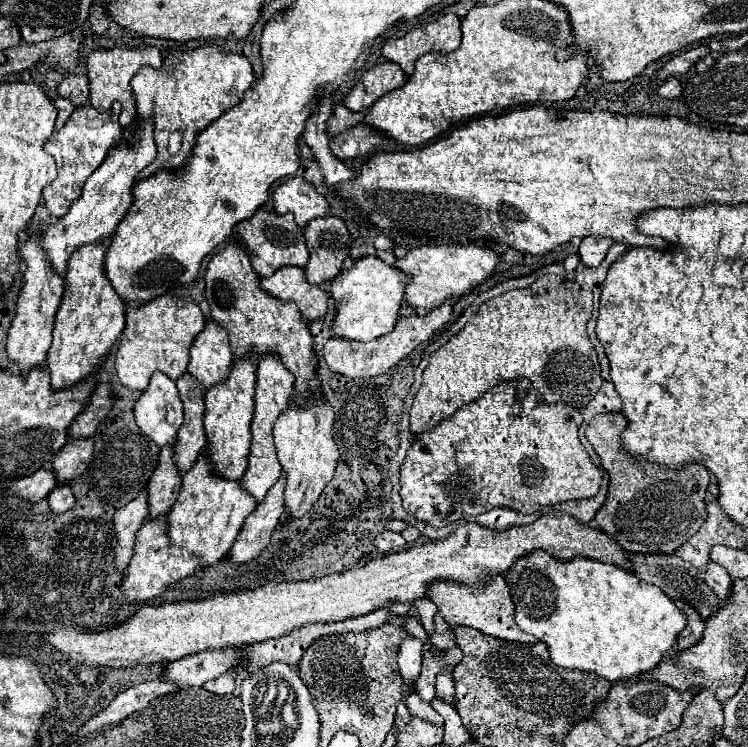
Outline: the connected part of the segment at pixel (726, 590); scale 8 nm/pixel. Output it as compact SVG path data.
M708 563L708 571L704 575L704 581L708 583L708 587L726 601L726 597L730 597L732 593L732 577L728 575L728 571L724 567L720 567L718 563Z

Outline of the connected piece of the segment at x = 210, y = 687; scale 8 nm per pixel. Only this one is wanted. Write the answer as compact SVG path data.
M224 673L224 675L220 675L218 679L206 681L202 687L204 687L206 691L210 691L210 693L216 693L216 695L232 695L234 685L236 685L236 683L234 683L232 673Z

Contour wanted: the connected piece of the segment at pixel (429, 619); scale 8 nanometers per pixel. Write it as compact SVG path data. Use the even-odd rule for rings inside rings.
M422 597L422 599L414 601L414 608L417 614L420 615L420 621L422 621L424 629L428 633L432 633L434 631L434 615L438 612L436 605L430 599Z

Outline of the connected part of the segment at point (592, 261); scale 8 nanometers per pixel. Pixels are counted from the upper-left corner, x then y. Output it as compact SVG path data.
M584 237L578 249L580 261L586 267L596 267L602 263L602 259L606 257L608 249L610 249L612 241L604 239L604 237Z

